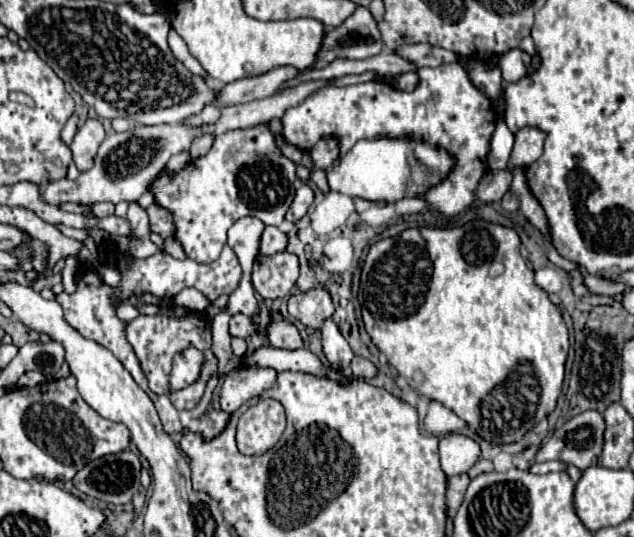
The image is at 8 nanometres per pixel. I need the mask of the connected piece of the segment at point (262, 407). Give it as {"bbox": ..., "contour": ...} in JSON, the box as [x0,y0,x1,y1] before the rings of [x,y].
{"bbox":[237,399,285,455],"contour":[[[261,399],[257,405],[249,407],[237,425],[237,447],[243,455],[263,455],[265,451],[269,451],[279,437],[285,431],[285,409],[279,401],[275,399]]]}

